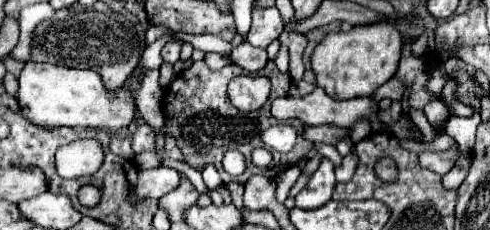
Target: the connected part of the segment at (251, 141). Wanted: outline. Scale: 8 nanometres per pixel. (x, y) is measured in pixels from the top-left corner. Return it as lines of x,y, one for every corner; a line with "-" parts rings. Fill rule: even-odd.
196,61
190,69
182,71
166,89
166,127
168,127
166,131
178,139
178,147
184,151
186,163
190,167
200,171
206,163
212,163
220,171
224,183
230,181
244,183
256,173
256,167
250,163
250,151
262,145
262,131
268,129
270,125
276,125
276,119
270,113
272,105
270,101
252,113
238,111
230,103
226,87
230,79
234,79
236,75
246,75
246,71
236,63
230,63
220,71
212,71
204,61
-
216,117
228,117
228,119
216,119
-
228,149
238,149
246,157
248,167
240,177
228,175
222,167
222,157

